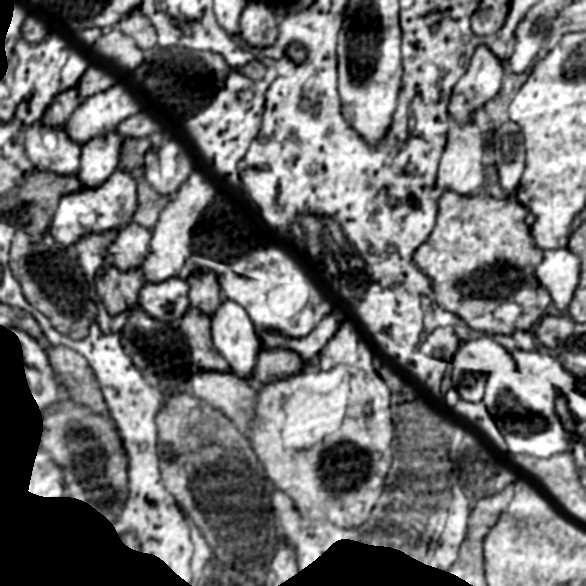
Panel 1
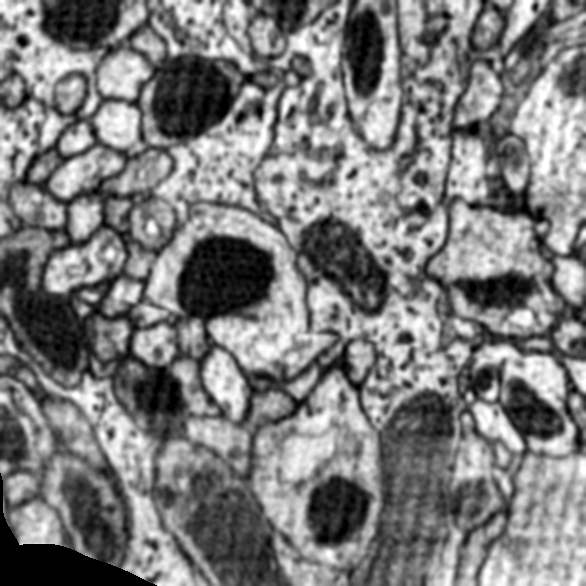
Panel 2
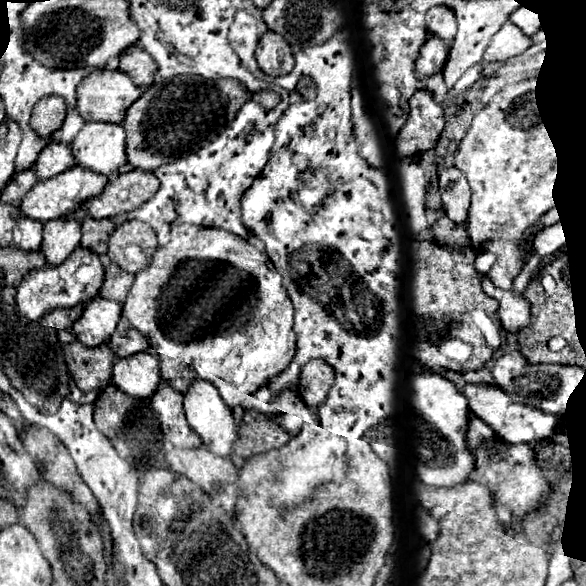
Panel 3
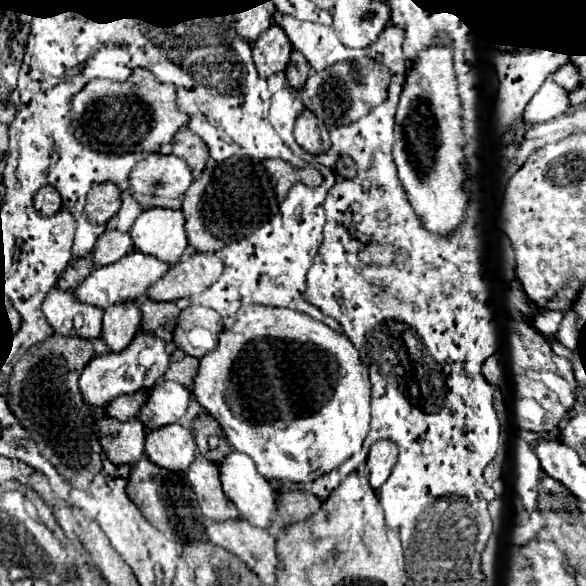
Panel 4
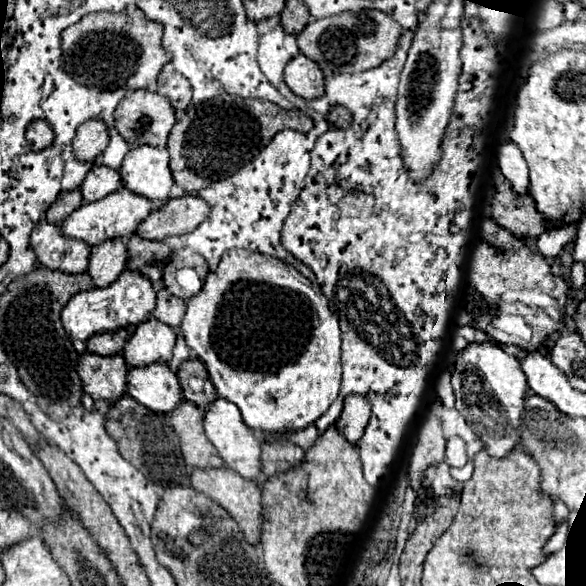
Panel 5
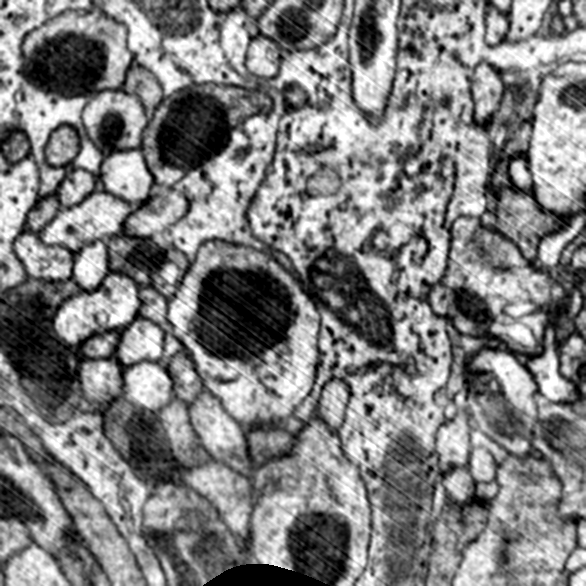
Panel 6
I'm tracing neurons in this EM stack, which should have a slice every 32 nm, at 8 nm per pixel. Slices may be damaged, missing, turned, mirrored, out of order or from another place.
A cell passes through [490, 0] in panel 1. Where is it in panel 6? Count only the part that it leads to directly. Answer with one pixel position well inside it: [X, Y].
[497, 25]

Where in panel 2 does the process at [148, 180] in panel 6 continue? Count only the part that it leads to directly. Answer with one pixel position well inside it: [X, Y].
[117, 124]

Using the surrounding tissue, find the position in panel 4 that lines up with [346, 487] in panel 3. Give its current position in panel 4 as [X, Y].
[362, 553]

